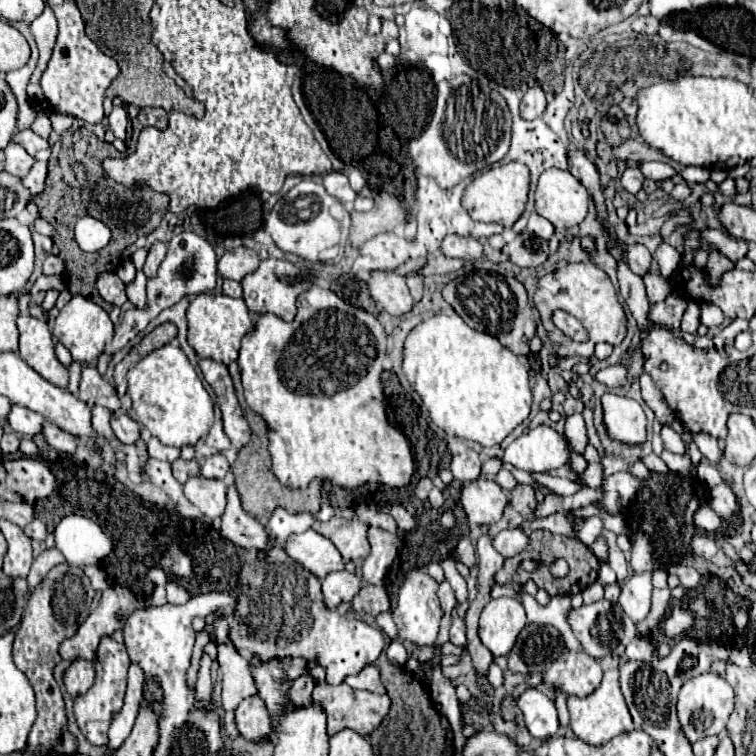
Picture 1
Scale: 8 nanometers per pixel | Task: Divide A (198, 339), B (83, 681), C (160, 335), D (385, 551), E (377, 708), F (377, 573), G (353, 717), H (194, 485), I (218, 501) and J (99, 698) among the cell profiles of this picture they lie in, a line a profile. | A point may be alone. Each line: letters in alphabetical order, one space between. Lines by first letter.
A
B
C
D F
E G
H I
J

